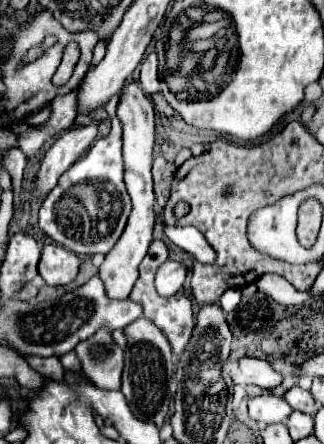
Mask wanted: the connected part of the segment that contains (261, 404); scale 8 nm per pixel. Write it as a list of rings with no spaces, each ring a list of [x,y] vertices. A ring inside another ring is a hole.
[[[267,394],[249,400],[249,416],[257,422],[265,422],[265,424],[285,422],[289,414],[291,414],[291,406],[279,396]]]

